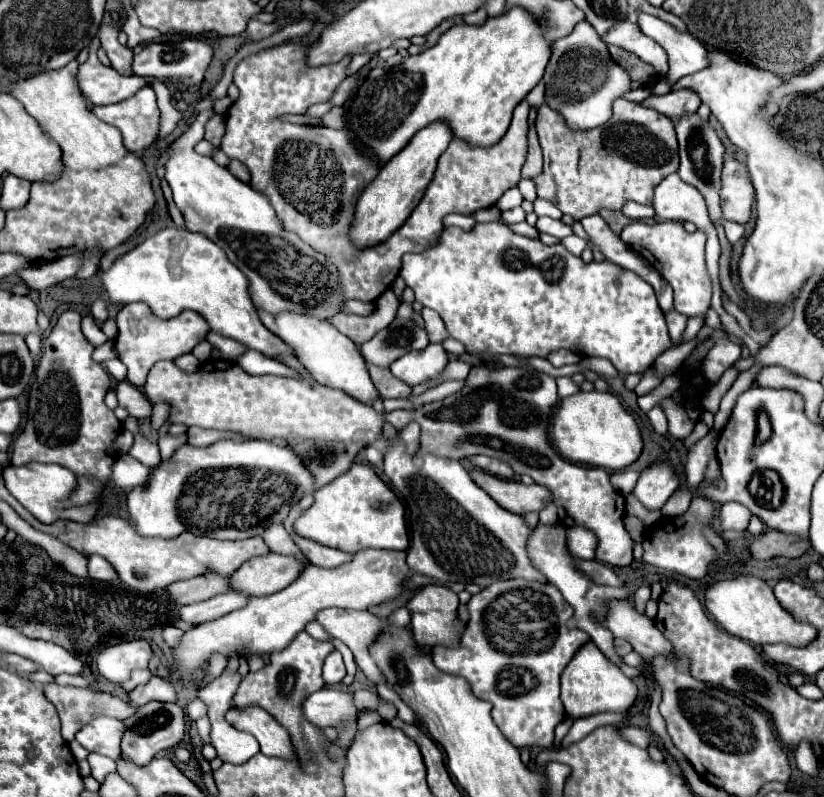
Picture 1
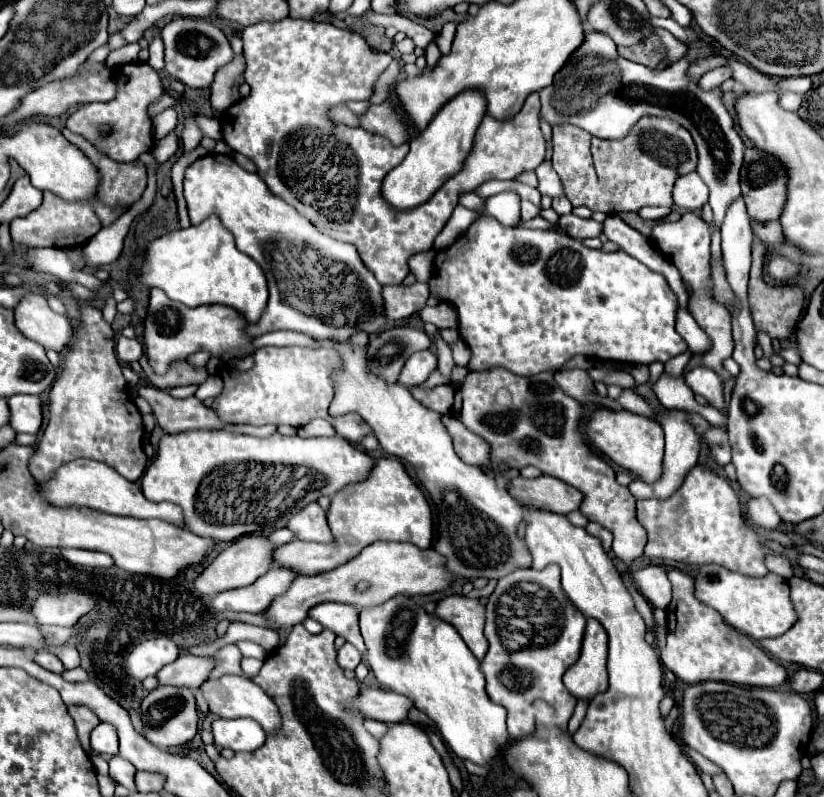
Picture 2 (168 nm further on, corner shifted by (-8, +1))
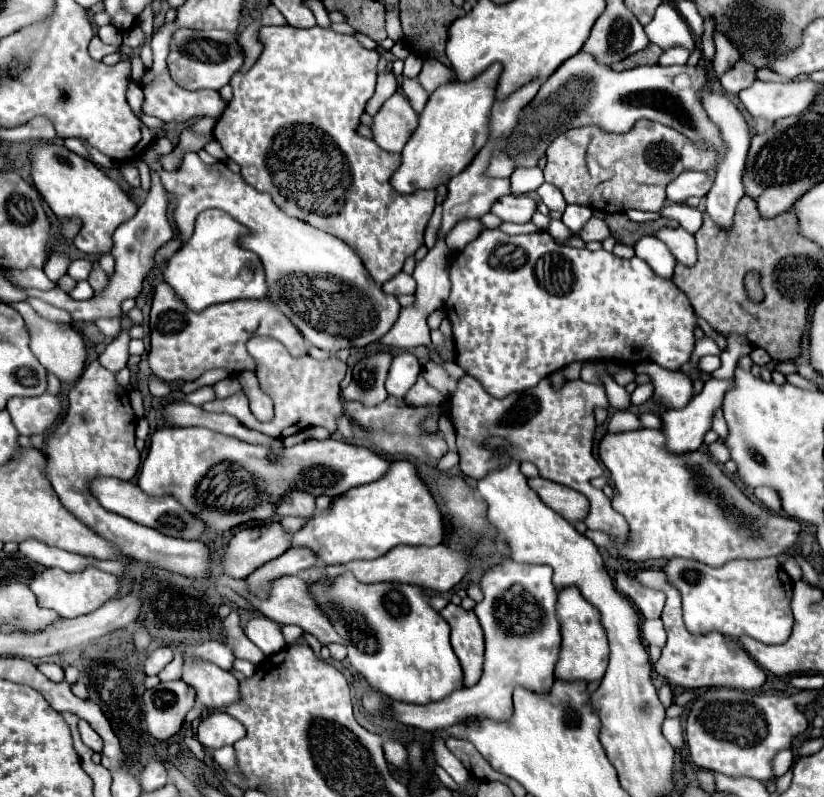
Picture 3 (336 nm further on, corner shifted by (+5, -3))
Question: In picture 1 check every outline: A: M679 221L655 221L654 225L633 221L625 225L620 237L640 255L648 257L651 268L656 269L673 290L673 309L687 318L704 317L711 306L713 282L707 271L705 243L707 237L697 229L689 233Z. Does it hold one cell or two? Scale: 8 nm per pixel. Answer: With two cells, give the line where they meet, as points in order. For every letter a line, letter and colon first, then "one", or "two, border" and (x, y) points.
A: one

